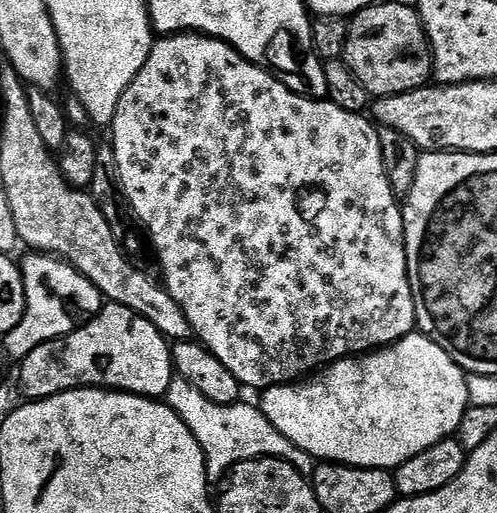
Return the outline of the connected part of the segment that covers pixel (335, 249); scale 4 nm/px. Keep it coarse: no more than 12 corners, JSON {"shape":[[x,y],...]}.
{"shape":[[215,36],[112,131],[247,389],[415,331],[378,128]]}

